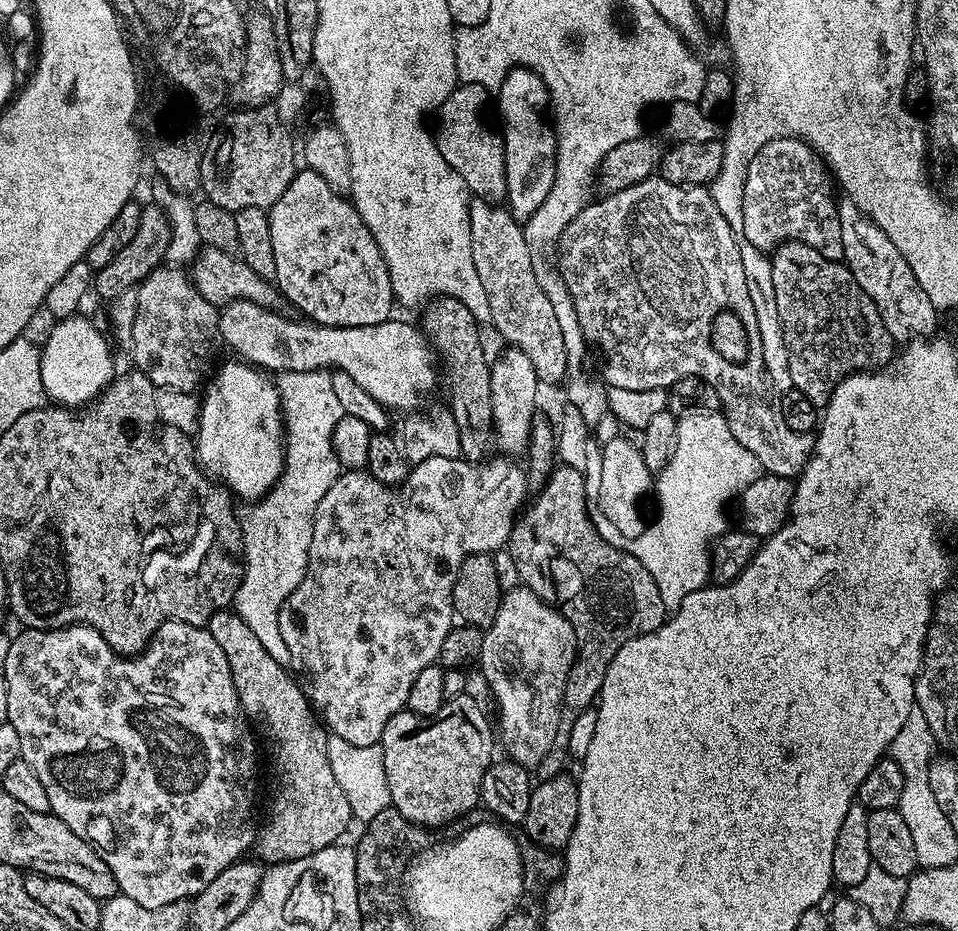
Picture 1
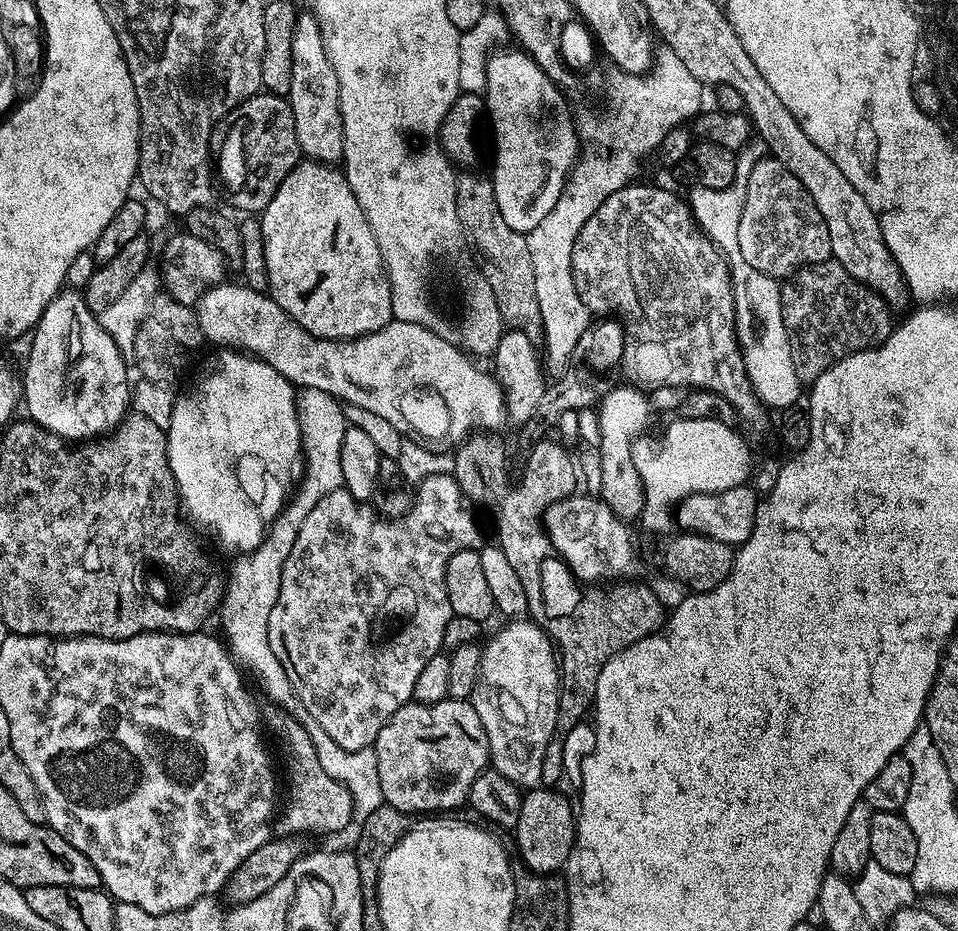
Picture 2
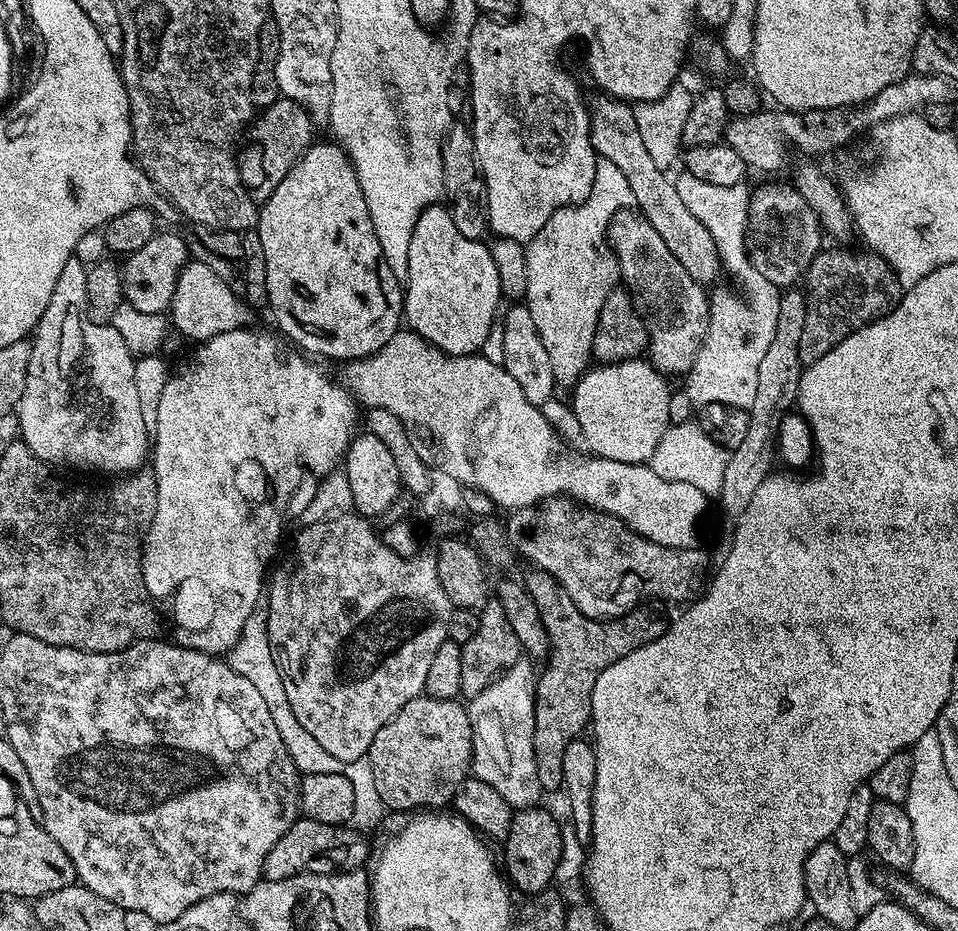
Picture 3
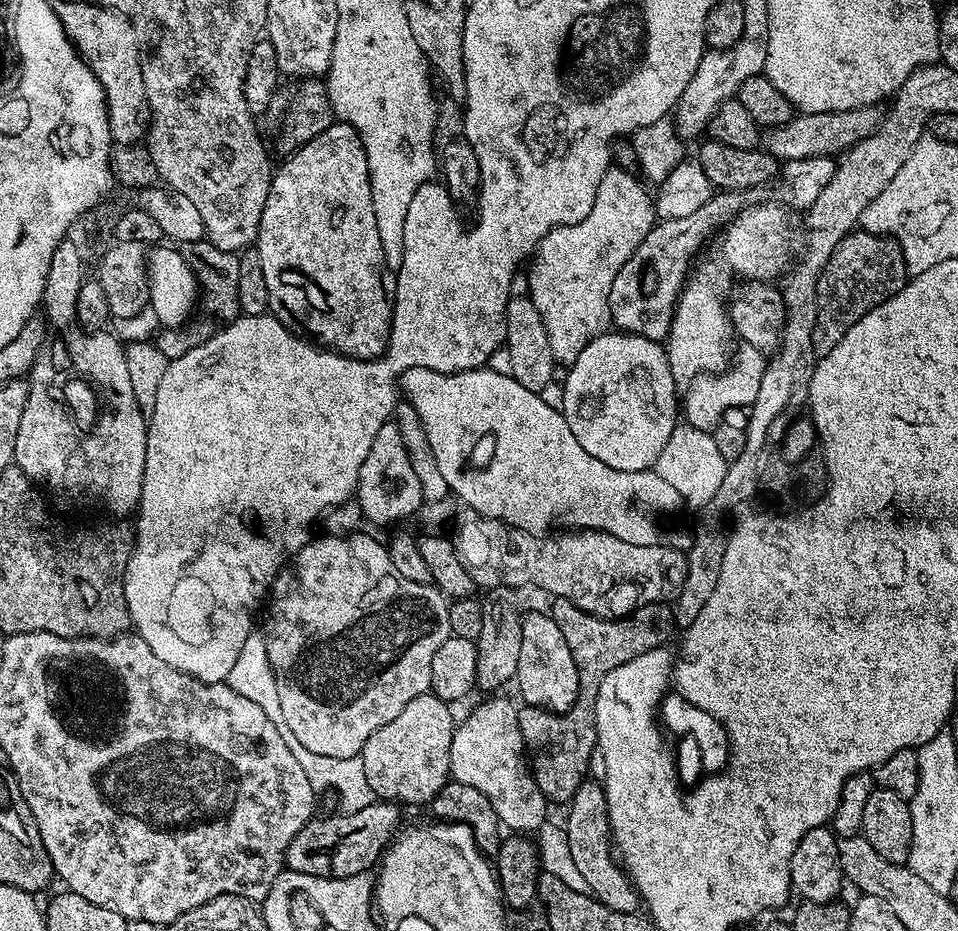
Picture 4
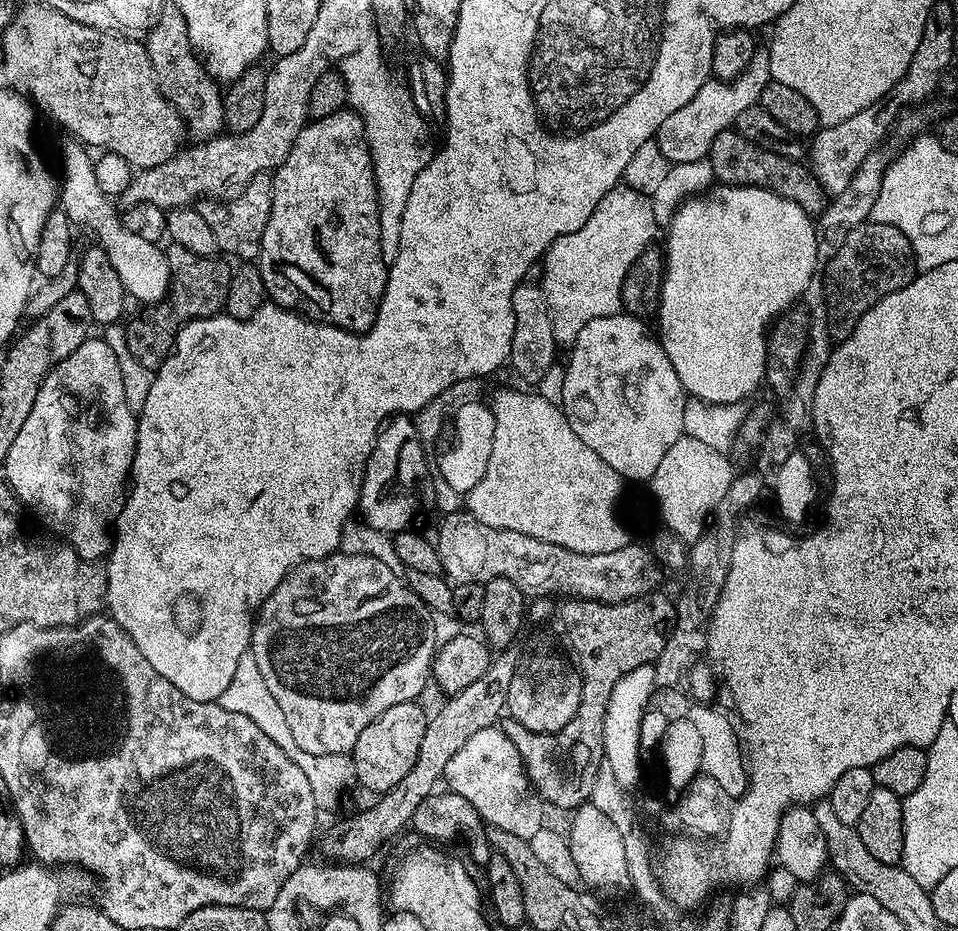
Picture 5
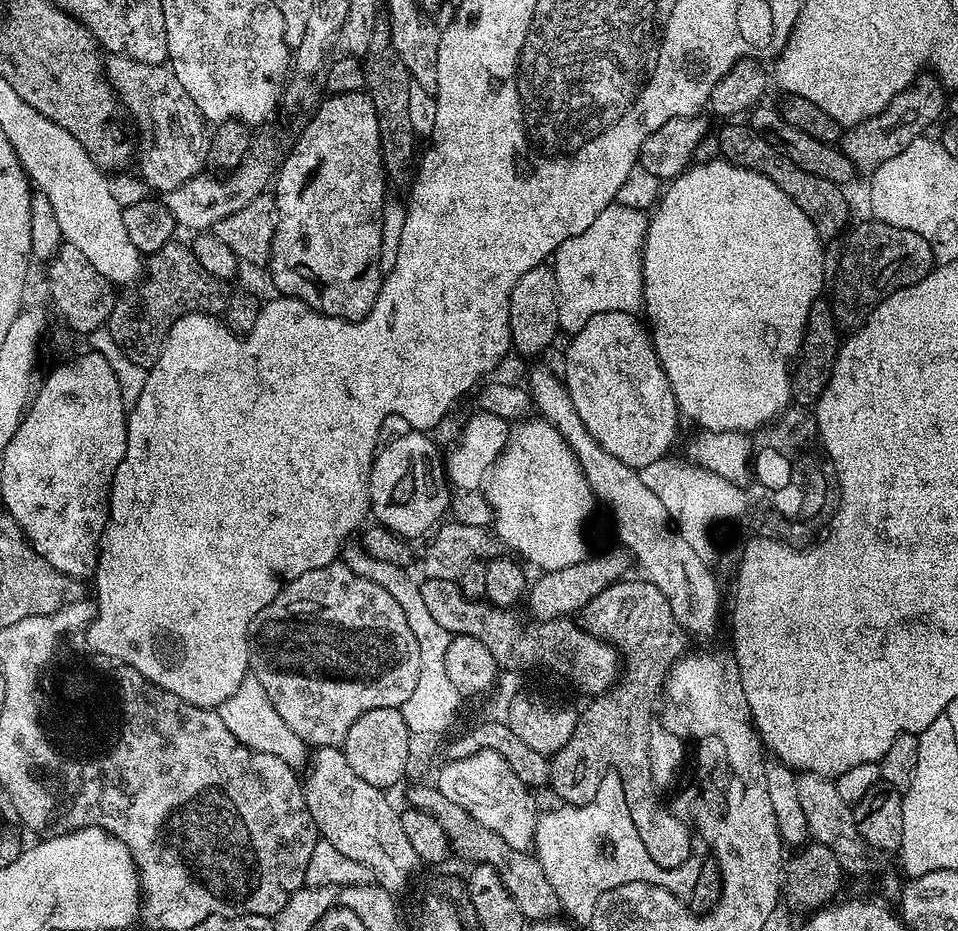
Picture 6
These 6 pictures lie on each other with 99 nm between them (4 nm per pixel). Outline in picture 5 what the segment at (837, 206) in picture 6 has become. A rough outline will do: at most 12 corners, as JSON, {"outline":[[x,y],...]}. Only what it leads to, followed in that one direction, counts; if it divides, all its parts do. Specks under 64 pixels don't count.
{"outline":[[729,130],[706,158],[720,184],[768,188],[813,218],[826,193],[810,168]]}

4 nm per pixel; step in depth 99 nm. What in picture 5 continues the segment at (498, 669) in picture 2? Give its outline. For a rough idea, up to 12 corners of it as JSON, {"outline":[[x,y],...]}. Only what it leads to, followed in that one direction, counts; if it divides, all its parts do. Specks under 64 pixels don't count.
{"outline":[[503,727],[472,735],[443,783],[485,825],[532,839],[546,805]]}

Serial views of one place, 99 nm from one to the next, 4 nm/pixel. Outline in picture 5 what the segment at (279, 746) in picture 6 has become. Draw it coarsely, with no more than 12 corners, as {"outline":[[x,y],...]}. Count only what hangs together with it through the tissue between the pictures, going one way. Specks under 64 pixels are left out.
{"outline":[[250,654],[218,703],[242,714],[310,778],[317,809],[354,773],[347,755],[306,754]]}

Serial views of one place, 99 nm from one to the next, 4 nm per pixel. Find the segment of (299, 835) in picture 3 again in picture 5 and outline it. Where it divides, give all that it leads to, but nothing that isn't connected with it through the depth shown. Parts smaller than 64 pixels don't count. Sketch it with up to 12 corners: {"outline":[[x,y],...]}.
{"outline":[[504,650],[428,725],[398,786],[328,832],[324,852],[363,865],[412,823],[446,762],[504,716],[518,661]]}

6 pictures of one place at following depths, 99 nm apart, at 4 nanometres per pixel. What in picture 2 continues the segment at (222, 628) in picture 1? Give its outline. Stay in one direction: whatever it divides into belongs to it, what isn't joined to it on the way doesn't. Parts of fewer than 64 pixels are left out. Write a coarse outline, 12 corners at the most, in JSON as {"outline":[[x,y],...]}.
{"outline":[[272,720],[288,767],[288,805],[274,828],[328,836],[354,797],[322,767],[311,731]]}

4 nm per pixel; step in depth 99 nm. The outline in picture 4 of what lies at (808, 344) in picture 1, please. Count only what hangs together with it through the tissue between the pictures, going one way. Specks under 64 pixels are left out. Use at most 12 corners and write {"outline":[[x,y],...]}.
{"outline":[[849,232],[818,278],[817,357],[909,279],[896,239]]}

